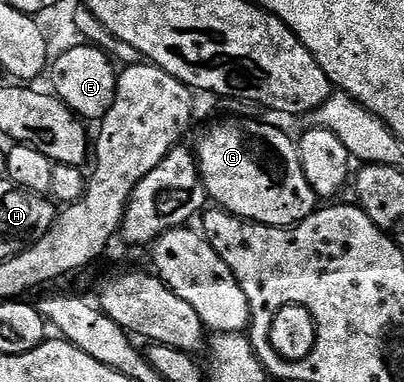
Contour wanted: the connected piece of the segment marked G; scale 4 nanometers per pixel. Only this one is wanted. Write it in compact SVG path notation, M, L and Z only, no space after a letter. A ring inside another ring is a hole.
M225 118L222 124L210 123L201 141L195 147L197 170L205 184L205 195L216 207L241 220L251 220L254 224L270 224L273 228L291 228L301 220L306 220L318 207L319 198L311 190L303 174L301 159L297 153L294 137L289 137L281 128L273 124L260 124L257 118Z

